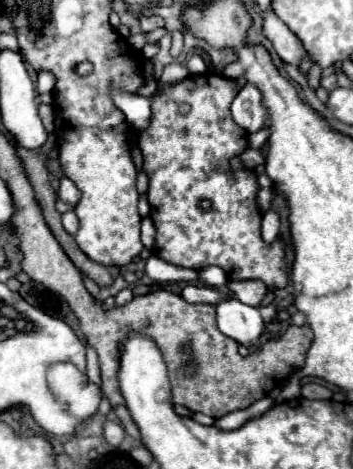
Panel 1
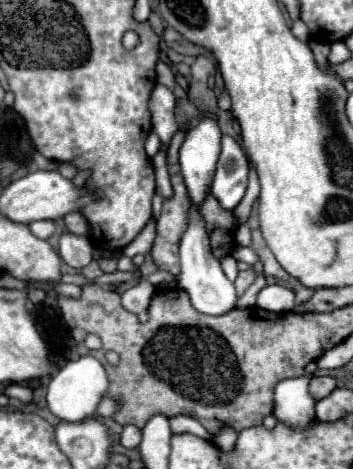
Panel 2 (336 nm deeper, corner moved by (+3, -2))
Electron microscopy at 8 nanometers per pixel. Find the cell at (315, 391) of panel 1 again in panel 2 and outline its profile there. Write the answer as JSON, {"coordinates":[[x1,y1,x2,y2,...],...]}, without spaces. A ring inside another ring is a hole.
{"coordinates":[[312,377,310,381,310,393,316,401,328,397,336,389,336,381,332,377]]}

